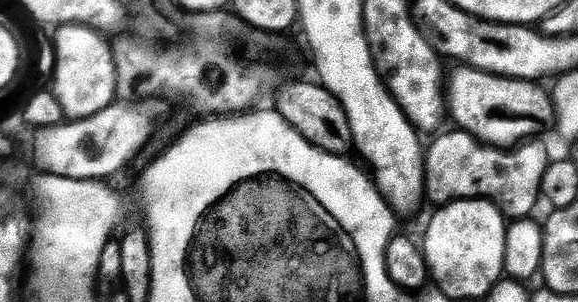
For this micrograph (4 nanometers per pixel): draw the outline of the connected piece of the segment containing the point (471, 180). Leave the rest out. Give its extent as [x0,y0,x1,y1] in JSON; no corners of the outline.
[425,130,552,220]

